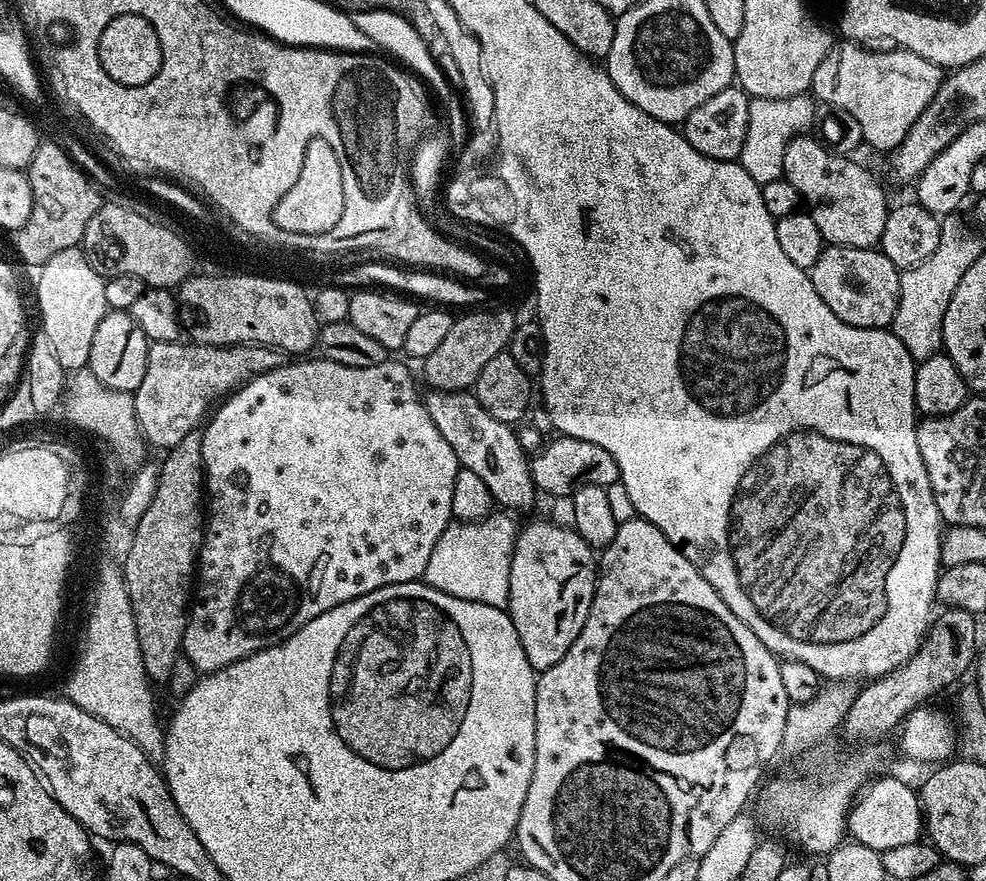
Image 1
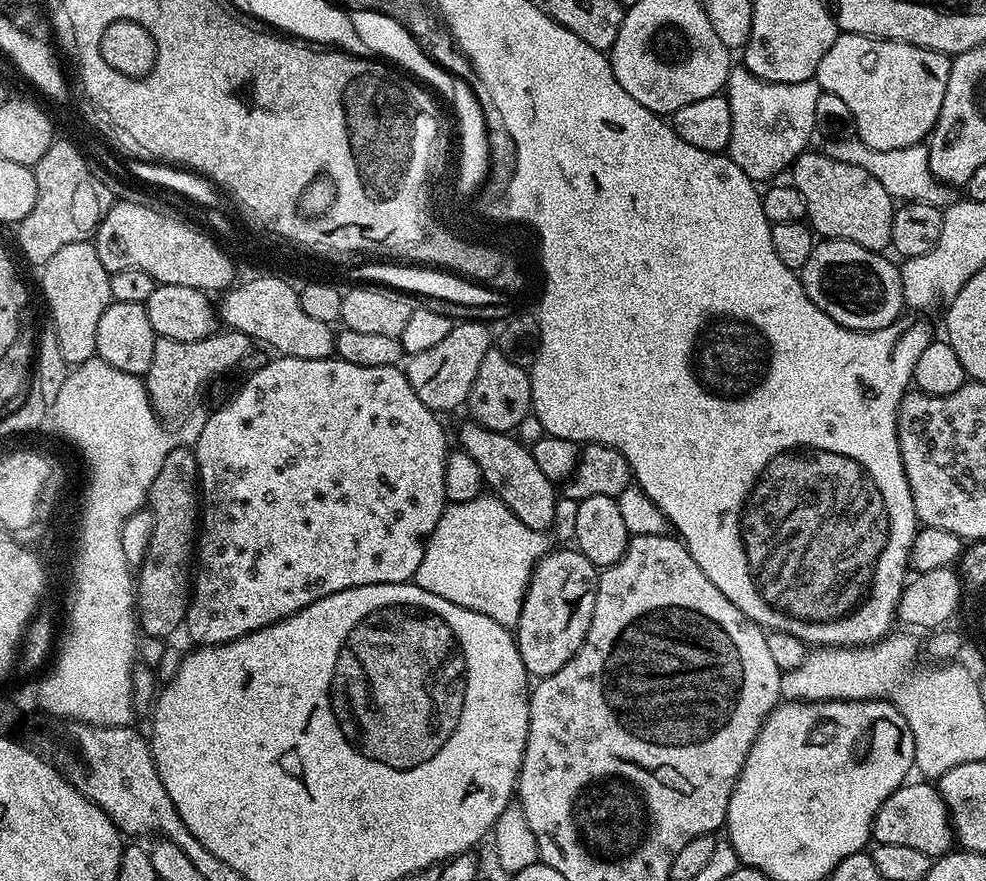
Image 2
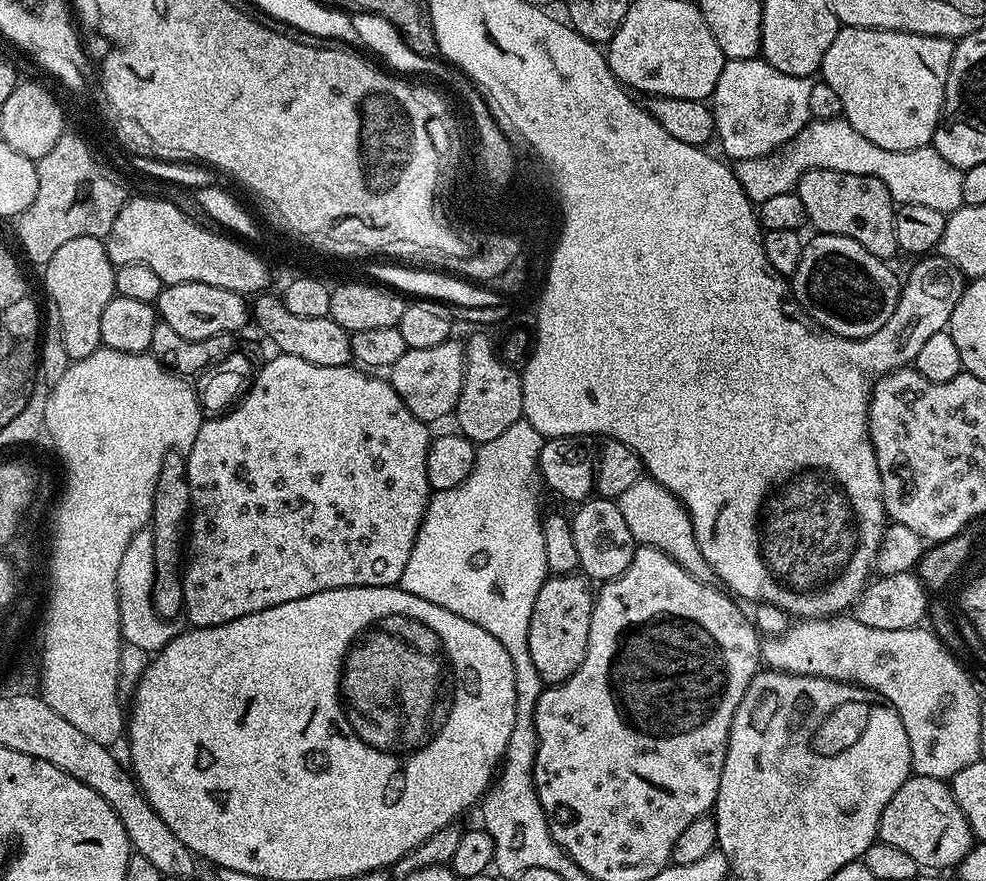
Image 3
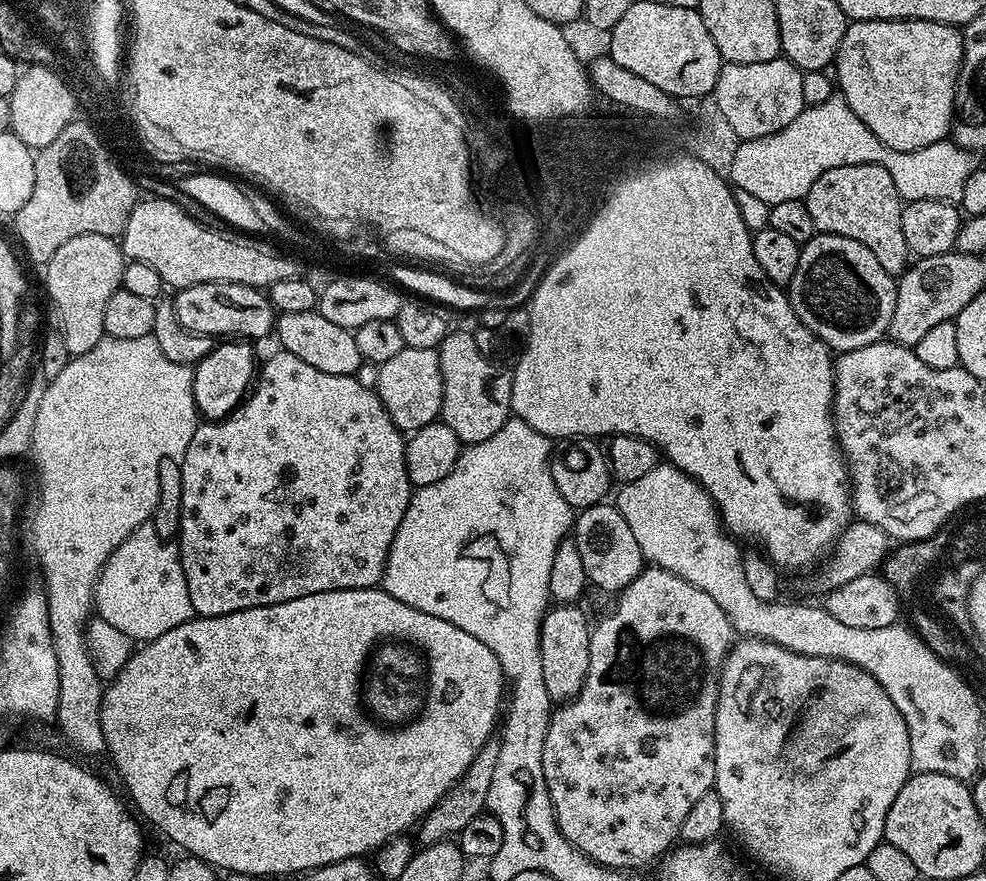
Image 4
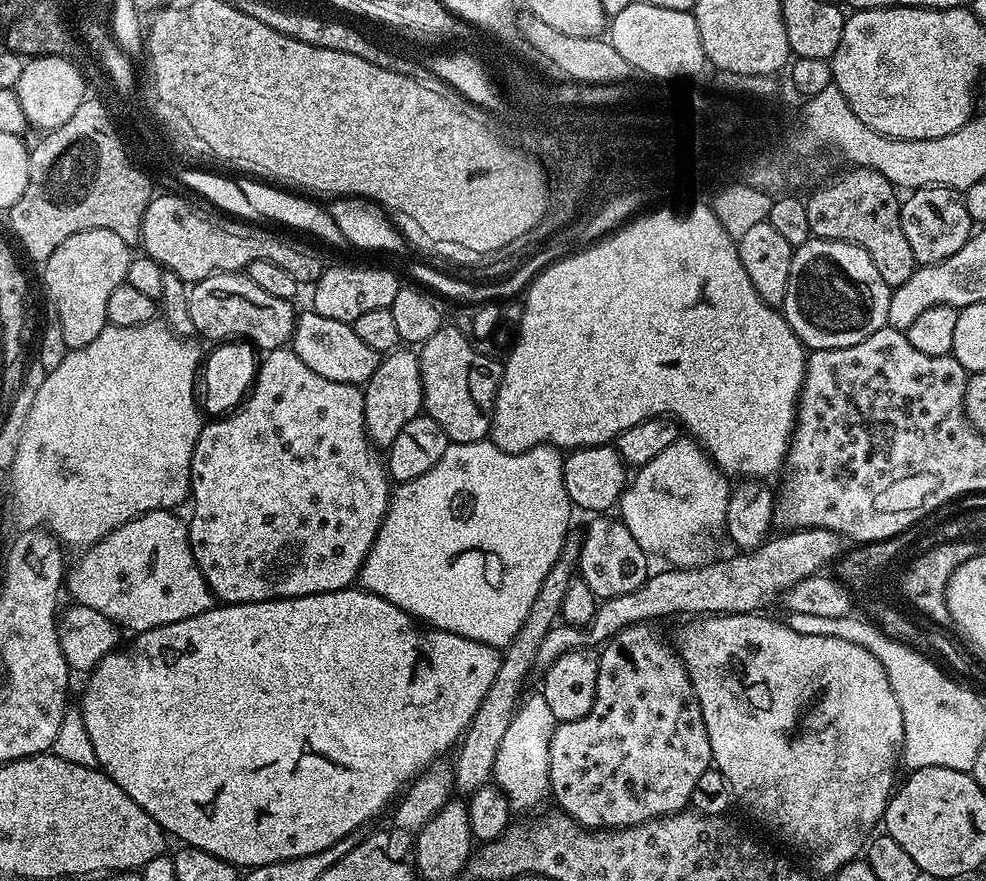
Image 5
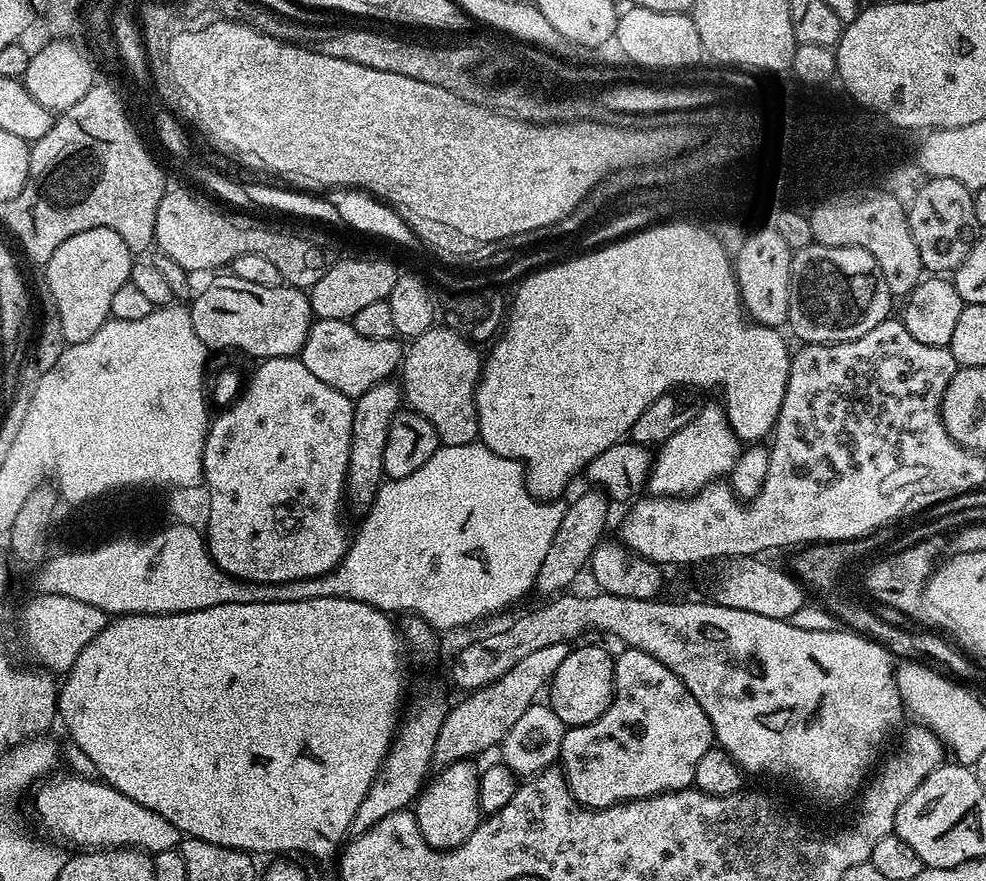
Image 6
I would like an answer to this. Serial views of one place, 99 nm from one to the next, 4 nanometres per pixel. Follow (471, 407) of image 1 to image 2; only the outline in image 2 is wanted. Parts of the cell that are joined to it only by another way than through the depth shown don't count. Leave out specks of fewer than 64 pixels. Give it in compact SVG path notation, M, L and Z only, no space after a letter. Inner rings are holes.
M475 422L467 423L460 428L459 447L478 462L487 491L509 505L530 530L547 533L556 520L557 485L538 470L538 462L534 462L531 451L515 435L495 432Z

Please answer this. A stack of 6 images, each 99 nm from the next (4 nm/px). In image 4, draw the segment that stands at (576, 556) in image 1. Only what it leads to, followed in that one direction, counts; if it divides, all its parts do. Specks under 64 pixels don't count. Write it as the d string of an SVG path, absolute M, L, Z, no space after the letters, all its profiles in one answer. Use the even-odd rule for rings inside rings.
M561 604L549 607L540 624L542 678L553 702L573 700L586 682L590 666L590 624L584 621L580 606Z

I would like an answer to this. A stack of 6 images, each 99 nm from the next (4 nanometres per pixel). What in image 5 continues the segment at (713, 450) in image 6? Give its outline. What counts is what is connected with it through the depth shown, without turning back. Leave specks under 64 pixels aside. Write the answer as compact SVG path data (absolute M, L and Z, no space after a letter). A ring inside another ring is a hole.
M677 438L670 446L666 446L666 450L662 450L662 454L658 454L658 458L654 458L648 464L643 464L635 473L636 477L631 477L630 483L625 487L624 492L620 495L618 501L618 516L624 521L626 530L630 530L630 534L634 538L634 542L638 542L638 546L644 551L644 555L649 558L661 556L673 569L680 568L695 568L703 565L709 559L708 555L708 531L711 530L715 524L723 525L726 520L726 513L728 511L728 498L730 495L730 484L727 484L725 473L721 472L716 467L715 463L710 459L705 449L697 446L691 439L684 440L684 438Z

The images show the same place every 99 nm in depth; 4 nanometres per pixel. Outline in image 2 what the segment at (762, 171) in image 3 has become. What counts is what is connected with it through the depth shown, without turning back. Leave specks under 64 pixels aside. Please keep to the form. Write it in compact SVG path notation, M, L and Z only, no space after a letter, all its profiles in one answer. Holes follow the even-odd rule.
M832 138L825 144L828 145L823 145L822 150L830 158L838 162L850 162L850 166L862 166L866 174L878 178L878 183L886 189L886 194L892 196L893 201L929 204L943 210L954 200L953 189L934 178L928 149L923 143L906 146L902 150L874 150L858 138Z

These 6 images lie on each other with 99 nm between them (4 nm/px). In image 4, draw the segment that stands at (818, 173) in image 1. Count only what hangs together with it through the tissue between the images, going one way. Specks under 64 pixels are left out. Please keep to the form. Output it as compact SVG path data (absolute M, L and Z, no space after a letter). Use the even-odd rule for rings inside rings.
M881 164L834 166L834 170L826 170L810 186L803 202L806 210L810 210L810 218L814 218L817 233L862 242L878 258L886 274L893 278L904 275L910 264L910 253L902 234L904 204L894 186L894 178L890 178L890 170Z

